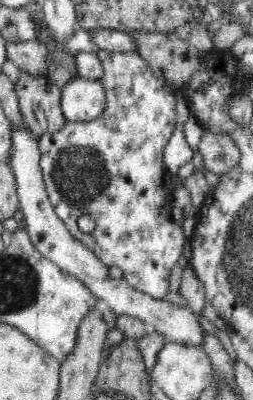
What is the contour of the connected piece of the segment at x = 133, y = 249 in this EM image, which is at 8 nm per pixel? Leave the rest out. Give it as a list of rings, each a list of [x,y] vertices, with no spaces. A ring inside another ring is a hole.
[[[100,50],[97,54],[97,59],[101,64],[101,87],[105,96],[103,112],[100,113],[95,120],[89,121],[77,121],[77,122],[66,122],[62,125],[62,128],[56,130],[56,132],[47,132],[47,134],[38,136],[38,144],[40,149],[40,167],[42,170],[44,185],[48,192],[48,198],[56,215],[65,223],[70,233],[83,243],[88,248],[95,258],[99,259],[99,262],[103,263],[104,266],[117,266],[123,271],[123,280],[131,288],[135,288],[145,295],[149,295],[156,299],[163,299],[171,290],[169,280],[171,279],[172,268],[178,264],[179,258],[183,255],[183,244],[185,244],[185,234],[181,230],[181,225],[175,224],[169,216],[169,212],[172,211],[172,206],[169,206],[169,198],[163,198],[167,196],[169,192],[165,190],[167,184],[163,182],[165,180],[165,162],[163,161],[163,153],[169,139],[171,138],[177,120],[175,116],[175,93],[167,92],[163,89],[164,81],[158,78],[152,69],[148,66],[148,63],[135,53],[117,53]],[[81,214],[89,214],[96,222],[96,227],[92,233],[85,234],[77,225],[77,218]]]

